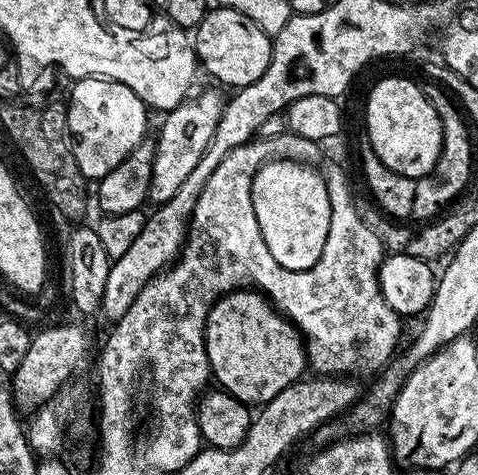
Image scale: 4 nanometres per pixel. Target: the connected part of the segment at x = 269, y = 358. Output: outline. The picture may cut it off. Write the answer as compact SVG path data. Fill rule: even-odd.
M255 290L227 292L212 303L204 323L204 349L211 379L249 406L269 404L306 372L304 337L273 308L264 293Z

